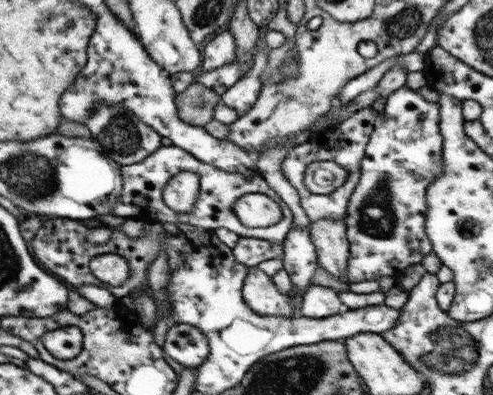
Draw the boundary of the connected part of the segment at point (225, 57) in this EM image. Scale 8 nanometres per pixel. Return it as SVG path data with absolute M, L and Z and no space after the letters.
M227 27L220 31L205 45L201 46L203 62L197 73L210 72L230 64L235 58L236 45L232 33Z

